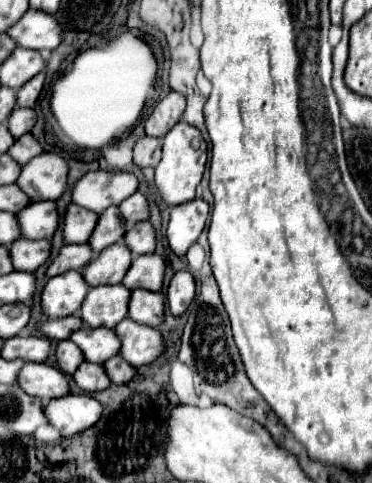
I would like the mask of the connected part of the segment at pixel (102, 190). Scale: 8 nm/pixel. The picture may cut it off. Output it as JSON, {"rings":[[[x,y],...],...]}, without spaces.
{"rings":[[[90,171],[72,191],[72,201],[94,213],[106,211],[110,205],[120,205],[138,189],[138,177],[126,171]]]}

